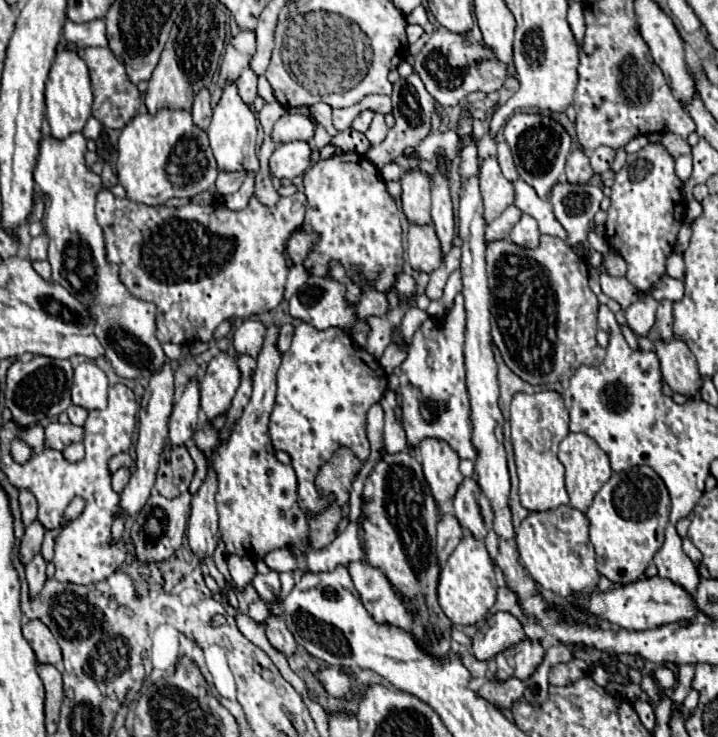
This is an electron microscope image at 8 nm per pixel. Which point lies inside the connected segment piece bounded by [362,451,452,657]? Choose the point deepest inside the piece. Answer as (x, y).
(399, 536)

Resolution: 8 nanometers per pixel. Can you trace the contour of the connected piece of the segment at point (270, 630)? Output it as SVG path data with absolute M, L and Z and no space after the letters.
M268 615L266 621L264 621L264 627L266 627L266 637L268 637L268 641L272 643L274 649L284 651L286 655L292 655L292 653L298 651L298 645L294 641L292 633L288 631L288 627L286 627L282 617Z

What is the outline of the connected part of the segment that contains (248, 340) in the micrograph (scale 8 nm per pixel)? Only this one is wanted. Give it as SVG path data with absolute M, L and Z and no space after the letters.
M244 319L236 325L234 331L234 347L238 353L256 357L262 349L266 327L258 319Z

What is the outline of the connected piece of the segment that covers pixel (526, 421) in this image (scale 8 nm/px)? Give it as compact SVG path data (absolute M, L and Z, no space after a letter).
M540 391L532 395L516 393L512 399L510 425L522 505L528 511L548 511L566 505L568 493L564 489L564 467L556 457L560 441L568 435L568 411L562 395L556 391Z

